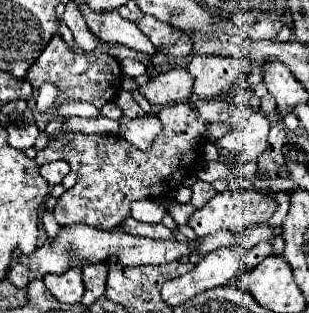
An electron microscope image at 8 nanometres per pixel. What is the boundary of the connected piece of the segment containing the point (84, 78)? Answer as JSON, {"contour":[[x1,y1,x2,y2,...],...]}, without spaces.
{"contour":[[53,37,49,41,49,45,45,47,45,51,41,53,41,57,29,67,29,73,25,75,25,79,33,85,35,95,27,99,29,107,35,113,37,119,37,127,43,131,45,125,53,119,53,113,39,113,35,107,35,99,37,99,37,89,43,83,53,83,59,89,59,101,63,103,67,97,71,99,81,99,87,103,93,103,97,109,103,107,103,103,109,103,117,97,117,93,121,91,121,67,117,63,117,59,109,57,109,55,91,55,91,57,77,57,77,53,71,51,71,47,61,39,61,37]]}

